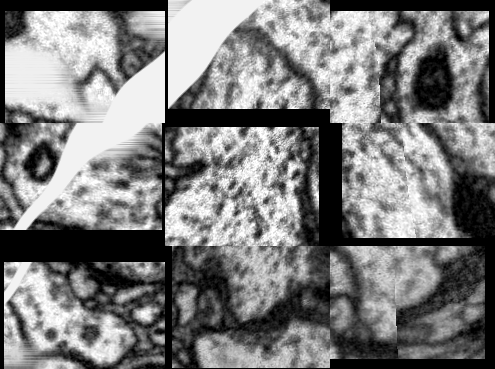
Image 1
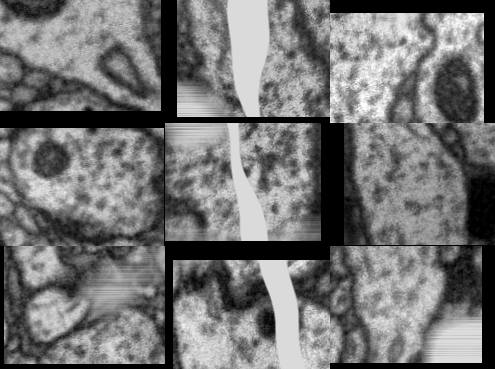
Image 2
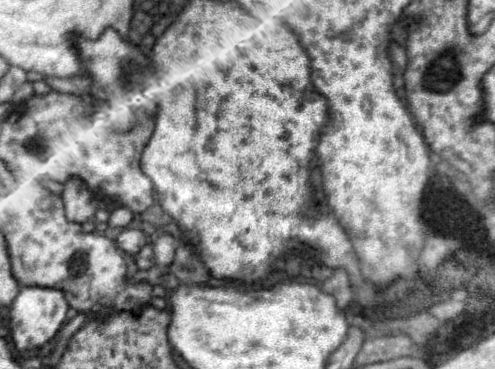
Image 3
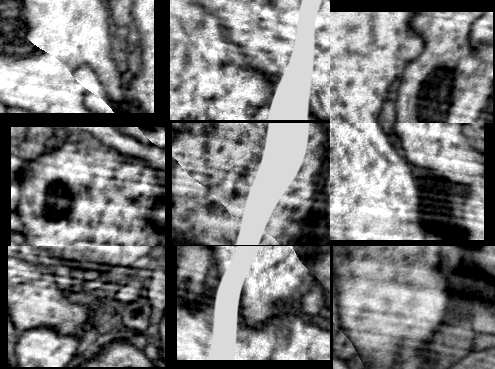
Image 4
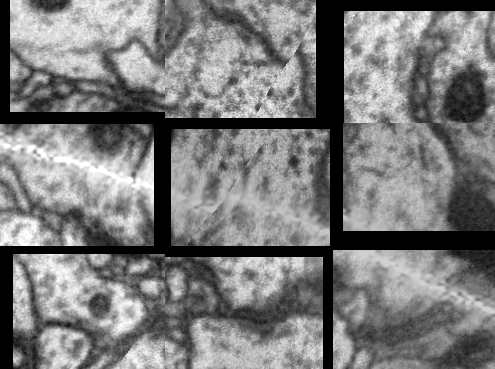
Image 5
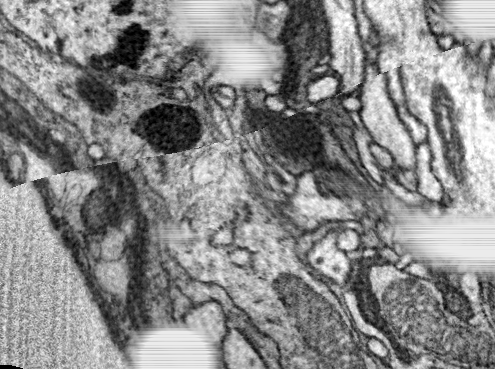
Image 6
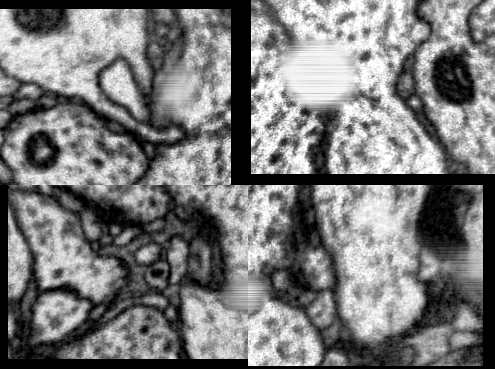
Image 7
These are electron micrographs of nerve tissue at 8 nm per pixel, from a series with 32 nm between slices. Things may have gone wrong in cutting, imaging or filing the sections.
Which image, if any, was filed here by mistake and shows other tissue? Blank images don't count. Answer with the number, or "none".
6

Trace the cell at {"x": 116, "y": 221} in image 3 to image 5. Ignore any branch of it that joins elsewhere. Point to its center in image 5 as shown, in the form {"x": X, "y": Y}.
{"x": 138, "y": 266}

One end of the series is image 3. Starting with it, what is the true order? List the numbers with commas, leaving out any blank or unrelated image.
3, 5, 1, 7, 4, 2

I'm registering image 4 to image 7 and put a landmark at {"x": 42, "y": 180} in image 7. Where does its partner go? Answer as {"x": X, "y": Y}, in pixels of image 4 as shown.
{"x": 51, "y": 231}

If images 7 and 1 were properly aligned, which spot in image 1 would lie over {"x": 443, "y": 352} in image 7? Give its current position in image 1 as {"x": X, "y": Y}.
{"x": 461, "y": 325}

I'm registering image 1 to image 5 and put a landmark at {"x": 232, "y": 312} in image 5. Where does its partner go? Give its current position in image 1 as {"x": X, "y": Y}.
{"x": 237, "y": 327}

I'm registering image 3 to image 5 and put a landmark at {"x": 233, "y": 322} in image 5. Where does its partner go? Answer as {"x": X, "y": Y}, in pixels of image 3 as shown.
{"x": 218, "y": 289}

